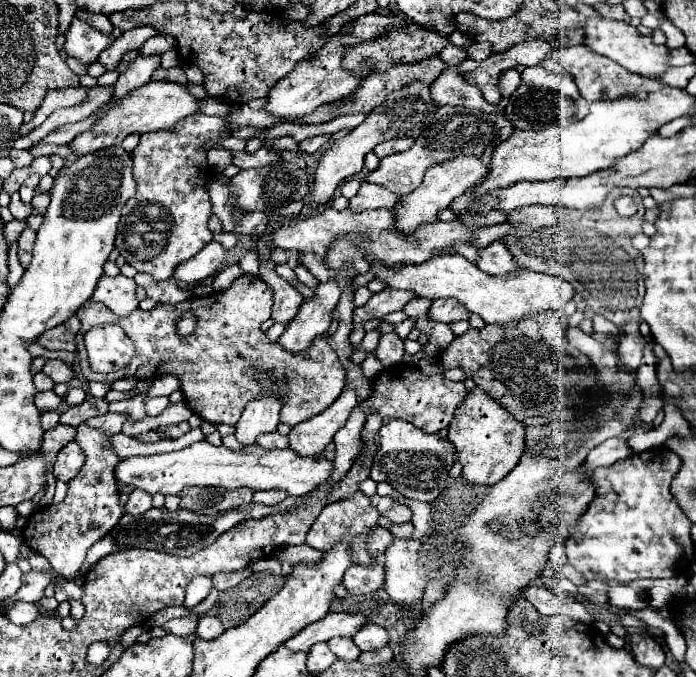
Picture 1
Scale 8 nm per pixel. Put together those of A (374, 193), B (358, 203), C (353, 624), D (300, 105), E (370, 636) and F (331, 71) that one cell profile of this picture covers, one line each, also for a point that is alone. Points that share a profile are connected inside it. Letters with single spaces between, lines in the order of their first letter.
A B
C
D F
E

